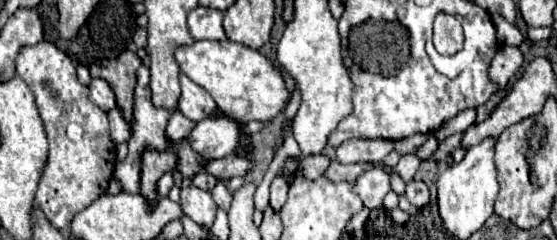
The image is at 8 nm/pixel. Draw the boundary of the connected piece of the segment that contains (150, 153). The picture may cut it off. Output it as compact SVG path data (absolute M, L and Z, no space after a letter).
M144 149L142 151L142 171L140 171L140 193L144 195L144 199L148 201L150 207L156 205L156 201L160 199L158 191L156 191L156 183L158 179L176 169L178 165L178 155L170 153L170 151L156 151L156 149Z

